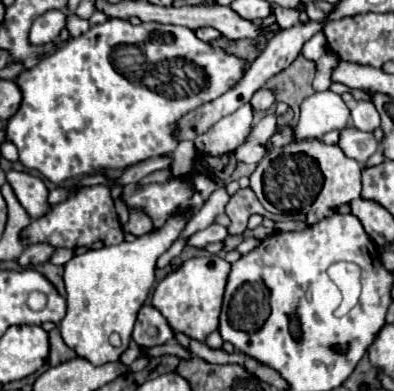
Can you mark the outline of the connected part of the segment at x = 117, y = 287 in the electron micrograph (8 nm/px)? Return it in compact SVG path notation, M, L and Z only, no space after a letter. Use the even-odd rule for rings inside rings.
M193 174L191 176L193 196L187 198L175 214L171 214L161 228L139 236L135 240L125 240L117 246L103 246L99 250L87 250L83 254L73 256L67 262L67 272L63 266L63 282L67 290L67 314L59 322L61 336L69 348L77 352L77 356L87 358L93 364L105 364L119 360L119 356L127 350L133 334L133 324L137 320L137 312L143 306L149 290L155 282L155 264L157 258L169 250L169 246L183 232L193 214L205 204L205 200L217 190L223 188L223 180L215 174ZM117 332L121 336L121 346L115 348L109 342L109 336Z

